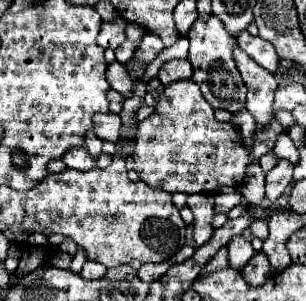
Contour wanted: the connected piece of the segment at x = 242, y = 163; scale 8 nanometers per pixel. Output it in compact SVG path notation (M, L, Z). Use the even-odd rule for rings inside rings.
M179 80L159 94L155 114L139 122L133 168L139 172L139 178L143 182L165 192L213 194L221 186L239 186L245 178L247 166L271 152L281 132L283 126L273 118L273 122L269 122L265 130L256 137L253 152L249 152L231 122L215 120L213 108L205 98L201 98L199 86L193 80Z

